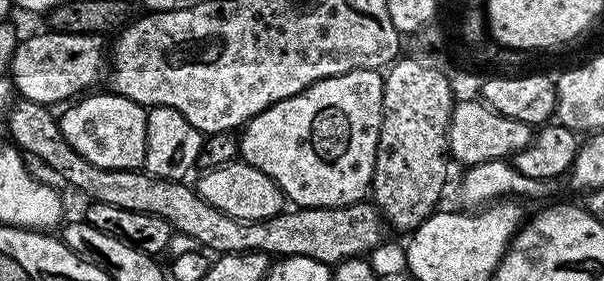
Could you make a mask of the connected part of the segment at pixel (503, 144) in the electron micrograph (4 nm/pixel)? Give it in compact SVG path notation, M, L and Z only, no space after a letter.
M479 98L464 99L455 104L448 126L448 153L453 160L464 163L465 168L473 167L486 161L507 160L514 157L526 145L530 145L534 134L533 124L514 121L502 117L492 107L487 107Z

